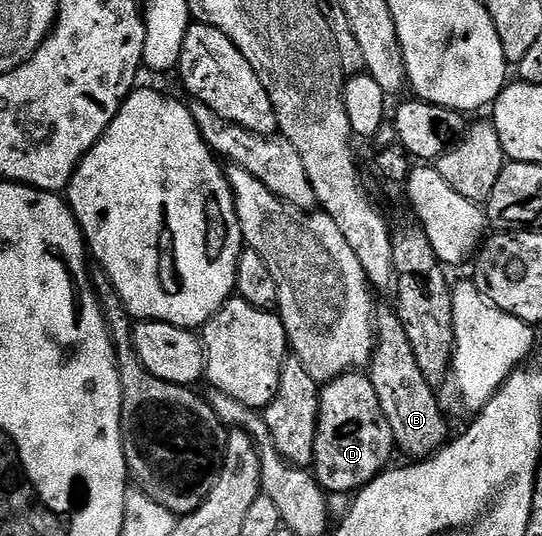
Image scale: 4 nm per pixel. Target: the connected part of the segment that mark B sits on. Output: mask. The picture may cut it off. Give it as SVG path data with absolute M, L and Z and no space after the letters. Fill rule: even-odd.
M392 308L376 310L376 345L373 356L367 366L371 383L375 387L375 395L379 395L379 407L383 407L383 415L387 415L387 423L391 423L391 435L394 446L406 453L409 459L424 459L433 456L442 445L450 440L449 425L445 415L437 403L434 386L419 371L419 363L415 363L415 351L411 351L411 342L407 339L407 331L403 331L403 323L397 318Z

